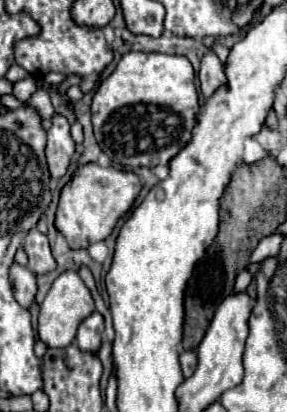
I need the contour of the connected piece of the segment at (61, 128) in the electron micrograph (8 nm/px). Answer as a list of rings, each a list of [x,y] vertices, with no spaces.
[[[55,113],[51,117],[53,125],[47,131],[47,165],[51,171],[51,177],[63,177],[67,167],[69,167],[69,159],[75,153],[75,141],[71,137],[71,123]]]

